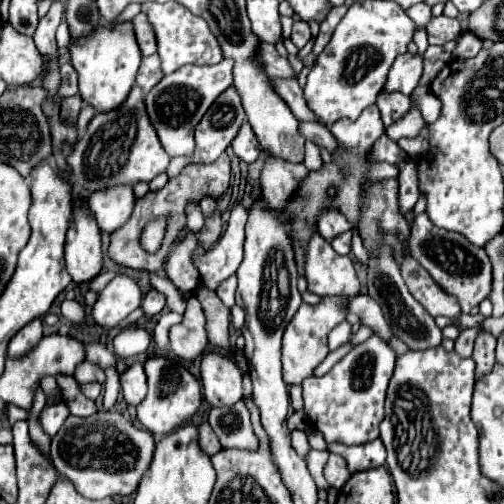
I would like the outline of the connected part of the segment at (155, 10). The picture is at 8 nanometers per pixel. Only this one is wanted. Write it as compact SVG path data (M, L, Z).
M144 2L142 12L148 16L148 22L154 28L158 56L160 56L164 74L172 74L184 64L218 64L224 58L218 46L218 40L206 26L206 20L190 14L190 10L186 10L178 2L166 2L166 4Z

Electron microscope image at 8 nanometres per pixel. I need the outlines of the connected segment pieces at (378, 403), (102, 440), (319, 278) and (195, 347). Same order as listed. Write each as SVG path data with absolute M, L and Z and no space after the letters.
M370 336L366 342L350 350L334 368L322 378L306 378L304 390L304 412L310 424L322 432L326 442L342 442L346 446L364 444L380 436L380 422L384 418L386 388L394 374L396 352L388 342L378 336Z
M96 412L88 418L68 416L62 430L52 438L50 458L60 476L70 478L78 494L100 500L106 496L130 496L154 454L154 436L136 428L120 412Z
M314 234L306 248L306 280L308 292L318 296L346 294L352 298L358 296L362 288L350 256L336 254L320 234Z
M192 296L188 300L182 322L174 324L170 328L170 350L178 358L194 360L196 356L200 356L206 350L208 338L206 338L204 322L206 320L204 320L204 312L200 308L200 302Z

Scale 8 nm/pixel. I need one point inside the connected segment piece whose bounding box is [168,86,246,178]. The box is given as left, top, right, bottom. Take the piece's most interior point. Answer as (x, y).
(218, 128)

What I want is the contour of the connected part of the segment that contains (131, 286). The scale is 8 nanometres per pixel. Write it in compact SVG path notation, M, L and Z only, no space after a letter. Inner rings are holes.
M118 274L112 278L104 290L98 292L96 304L92 306L90 318L104 330L116 328L124 318L128 318L130 312L134 312L140 306L142 294L138 284L124 276Z

